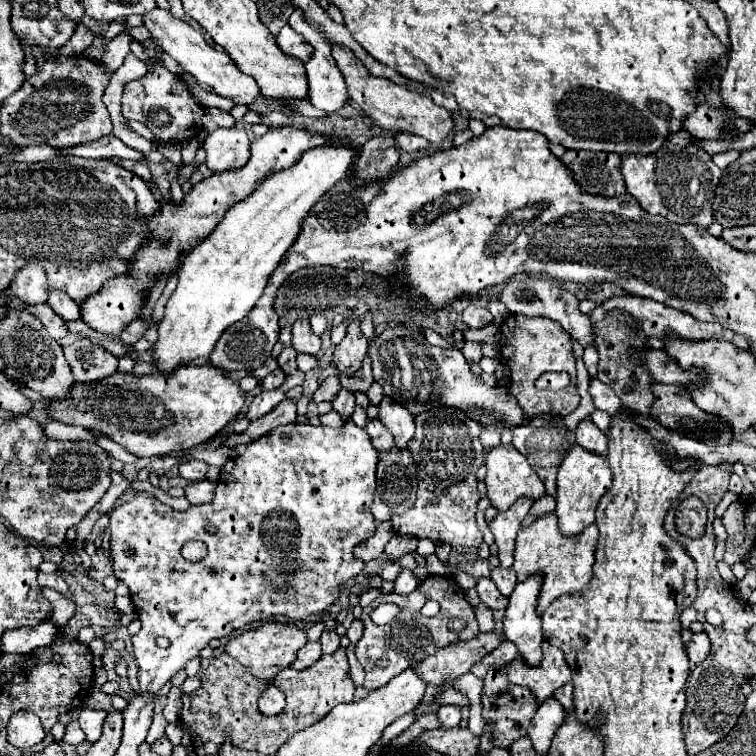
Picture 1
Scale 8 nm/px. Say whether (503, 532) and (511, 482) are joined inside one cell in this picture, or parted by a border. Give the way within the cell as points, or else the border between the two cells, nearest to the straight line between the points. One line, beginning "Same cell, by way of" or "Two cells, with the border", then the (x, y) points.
Two cells, with the border (497, 511), (508, 510), (508, 508), (512, 507), (512, 504), (514, 504), (514, 502), (517, 502), (517, 499), (521, 497), (532, 497), (537, 499)

